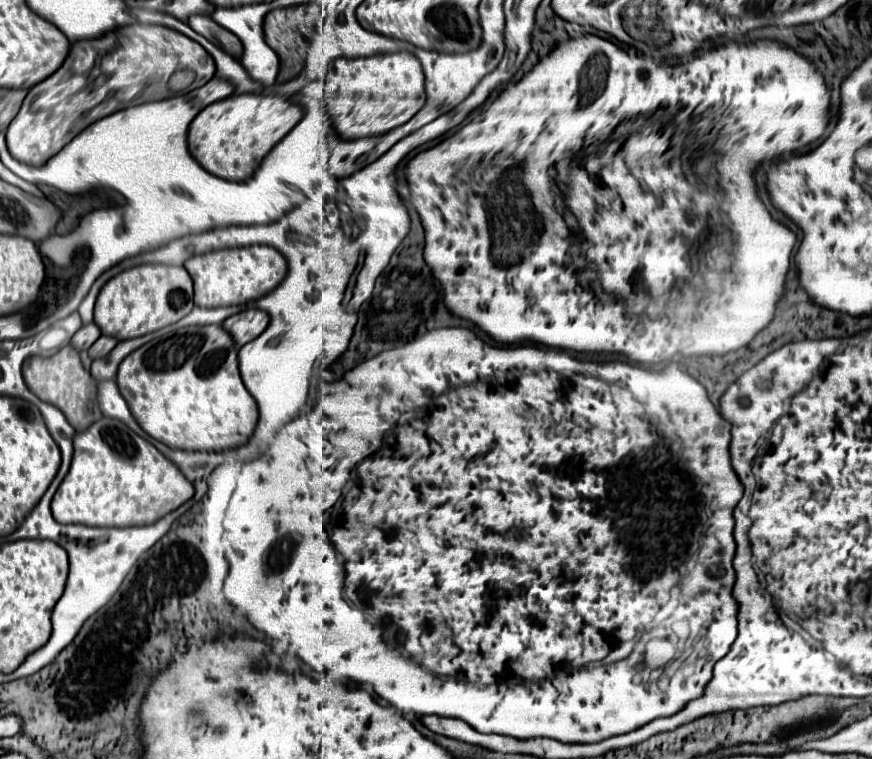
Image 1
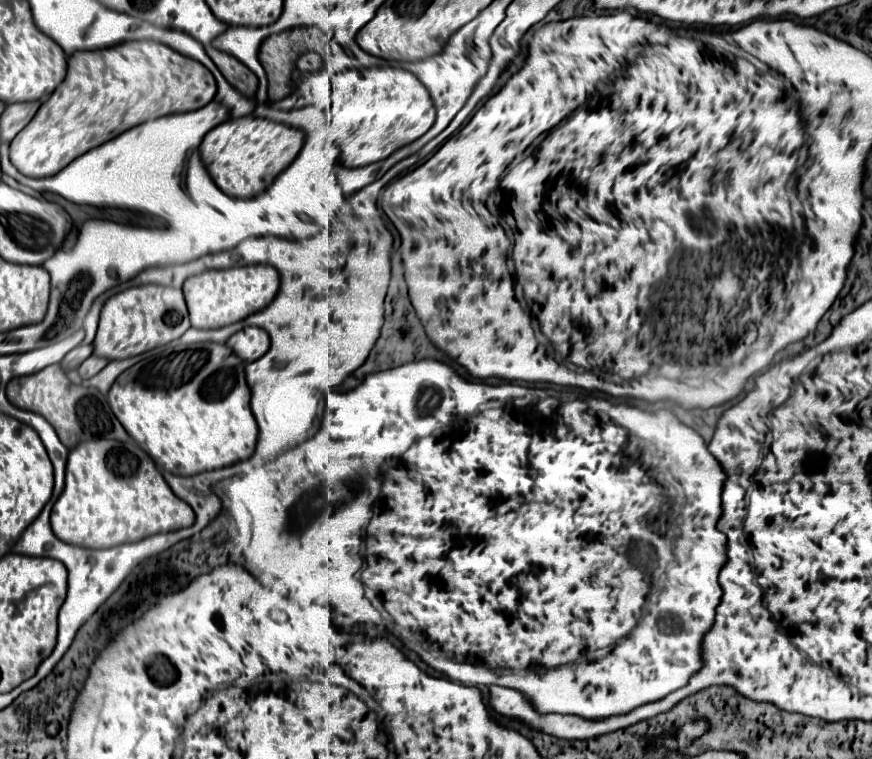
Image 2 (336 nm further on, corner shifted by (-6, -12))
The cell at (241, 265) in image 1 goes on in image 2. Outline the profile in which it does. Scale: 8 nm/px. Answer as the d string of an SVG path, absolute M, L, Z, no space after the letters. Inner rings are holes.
M268 264L234 266L226 270L206 270L184 282L184 296L194 328L222 328L262 310L280 288L280 274Z

